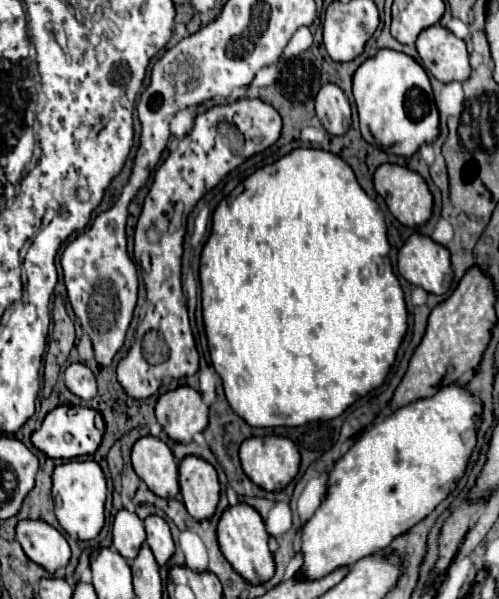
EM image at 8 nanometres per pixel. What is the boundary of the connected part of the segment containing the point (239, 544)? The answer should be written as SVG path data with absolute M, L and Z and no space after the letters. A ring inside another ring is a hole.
M238 503L238 505L228 507L218 521L216 533L218 533L222 555L230 561L234 571L238 571L246 581L264 583L274 575L274 561L272 561L272 553L268 547L270 535L264 527L260 513L254 507L250 507L248 503Z

